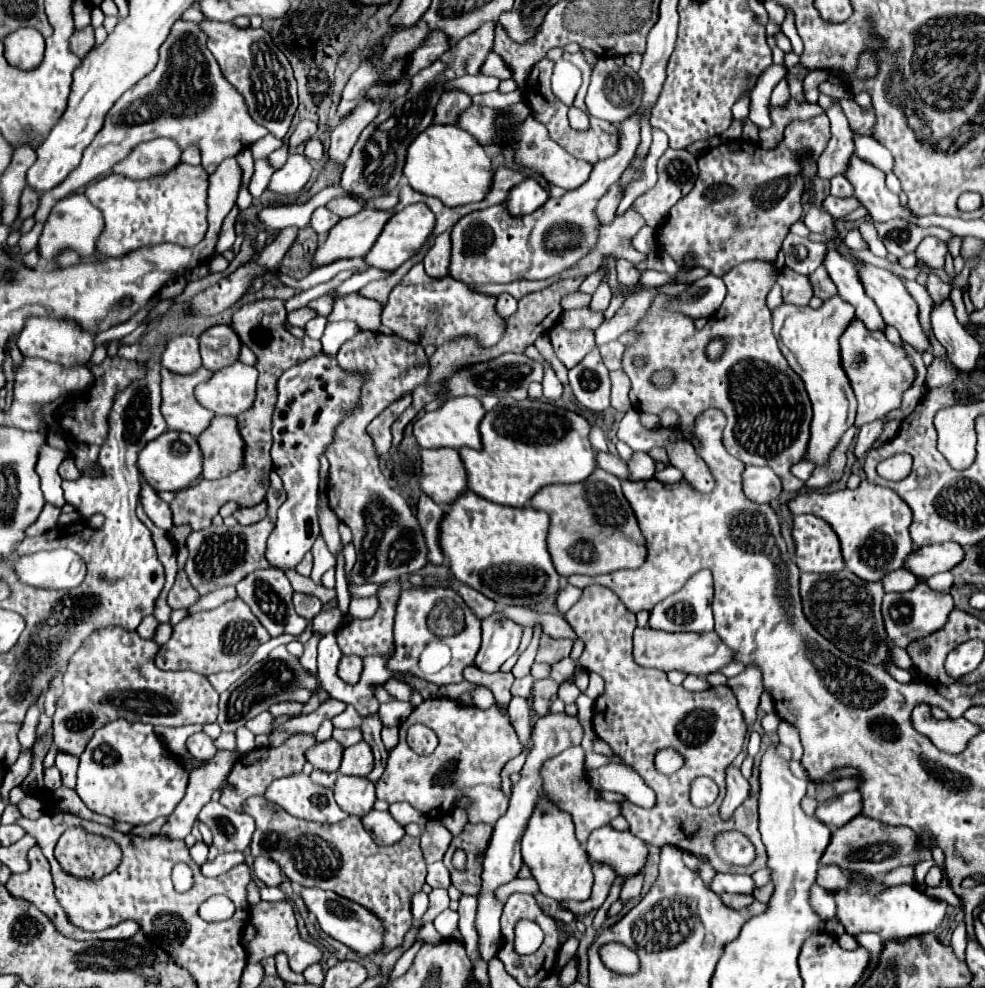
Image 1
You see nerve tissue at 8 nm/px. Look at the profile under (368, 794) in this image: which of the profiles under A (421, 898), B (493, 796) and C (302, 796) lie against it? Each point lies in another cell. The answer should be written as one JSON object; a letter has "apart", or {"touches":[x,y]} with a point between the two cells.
{"A":"apart","B":{"touches":[375,790]},"C":{"touches":[338,803]}}

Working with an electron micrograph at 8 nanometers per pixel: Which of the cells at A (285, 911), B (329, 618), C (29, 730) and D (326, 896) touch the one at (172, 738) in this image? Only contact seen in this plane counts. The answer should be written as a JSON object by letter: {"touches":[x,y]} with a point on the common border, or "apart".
{"A":"apart","B":"apart","C":"apart","D":"apart"}

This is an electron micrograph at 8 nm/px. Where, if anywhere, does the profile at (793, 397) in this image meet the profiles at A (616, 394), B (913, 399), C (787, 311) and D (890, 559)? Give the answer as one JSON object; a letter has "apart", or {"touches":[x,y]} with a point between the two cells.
{"A":{"touches":[629,386]},"B":"apart","C":{"touches":[804,388]},"D":{"touches":[797,492]}}

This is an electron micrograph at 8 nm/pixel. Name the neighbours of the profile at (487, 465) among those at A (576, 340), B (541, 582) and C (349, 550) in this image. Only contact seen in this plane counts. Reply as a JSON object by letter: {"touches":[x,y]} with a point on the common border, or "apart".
{"A":"apart","B":{"touches":[494,501]},"C":"apart"}

